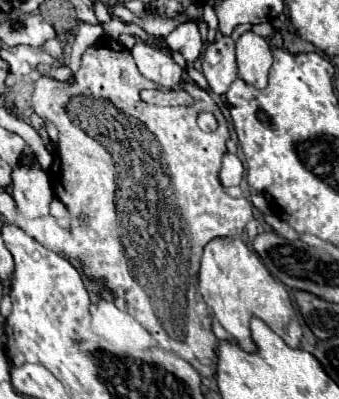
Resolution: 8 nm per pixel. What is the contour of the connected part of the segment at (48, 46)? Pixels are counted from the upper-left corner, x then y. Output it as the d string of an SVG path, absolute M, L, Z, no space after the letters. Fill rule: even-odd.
M53 38L53 40L49 40L49 42L45 42L45 46L43 46L43 50L47 50L57 62L63 62L65 60L65 52L63 52L63 44L57 40L57 38Z

